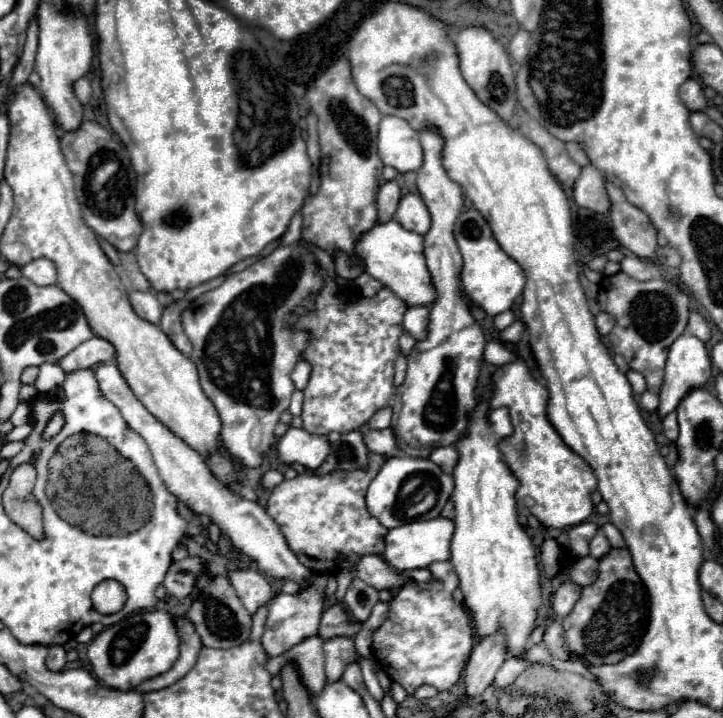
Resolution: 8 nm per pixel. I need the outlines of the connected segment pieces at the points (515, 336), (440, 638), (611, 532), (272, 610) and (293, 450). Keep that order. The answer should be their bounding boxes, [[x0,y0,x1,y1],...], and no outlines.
[[501,320,525,342],[373,562,473,694],[603,522,625,548],[263,574,327,656],[275,428,331,470]]

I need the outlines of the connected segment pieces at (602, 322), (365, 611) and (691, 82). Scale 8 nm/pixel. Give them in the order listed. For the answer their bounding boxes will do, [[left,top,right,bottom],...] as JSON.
[[597,312,615,336],[345,578,379,622],[681,78,707,112]]

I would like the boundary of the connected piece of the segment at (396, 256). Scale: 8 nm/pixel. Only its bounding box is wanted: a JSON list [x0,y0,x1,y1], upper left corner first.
[355,220,437,308]

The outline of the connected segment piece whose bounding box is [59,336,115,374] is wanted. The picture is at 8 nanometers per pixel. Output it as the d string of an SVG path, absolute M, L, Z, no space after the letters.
M93 336L91 340L79 344L73 352L69 352L65 358L59 360L59 366L65 374L71 374L75 370L85 370L85 368L93 368L97 364L103 364L103 362L109 362L115 358L115 350L113 346L99 338L99 336Z

